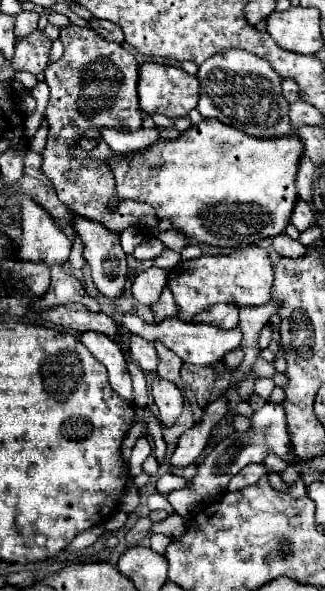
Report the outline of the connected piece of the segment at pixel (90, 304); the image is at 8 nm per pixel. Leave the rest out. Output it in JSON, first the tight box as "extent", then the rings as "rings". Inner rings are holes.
{"extent":[36,266,98,312],"rings":[[[54,266],[52,268],[52,284],[48,288],[48,294],[44,294],[42,300],[36,300],[36,310],[46,310],[56,304],[68,304],[68,302],[80,302],[86,306],[90,312],[98,312],[96,300],[88,296],[84,290],[82,282],[68,274],[64,266]]]}

